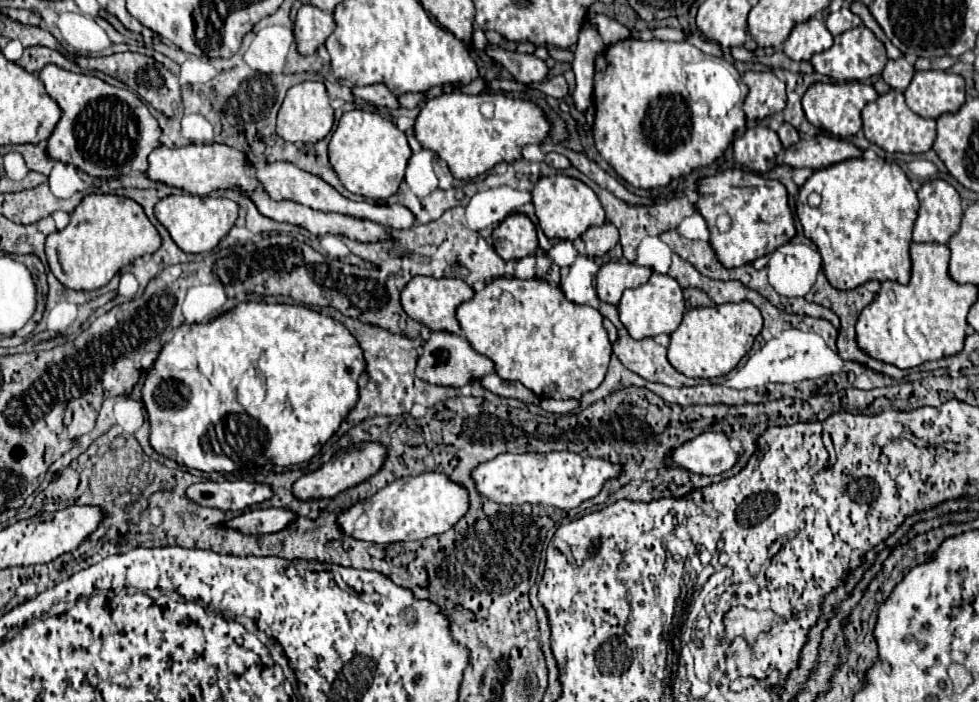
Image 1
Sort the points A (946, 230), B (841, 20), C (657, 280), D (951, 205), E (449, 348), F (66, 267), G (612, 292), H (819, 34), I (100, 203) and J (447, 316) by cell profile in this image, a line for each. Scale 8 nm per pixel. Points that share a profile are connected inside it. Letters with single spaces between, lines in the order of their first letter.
A D
B
C
E
F I
G
H
J

